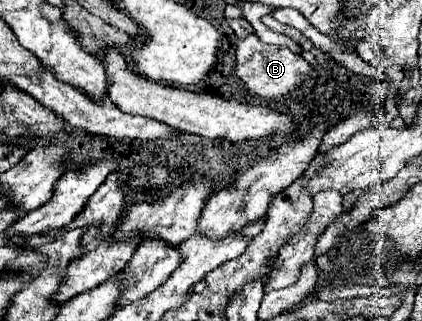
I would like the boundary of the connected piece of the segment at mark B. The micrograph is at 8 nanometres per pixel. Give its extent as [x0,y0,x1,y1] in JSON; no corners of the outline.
[236,33,310,97]

